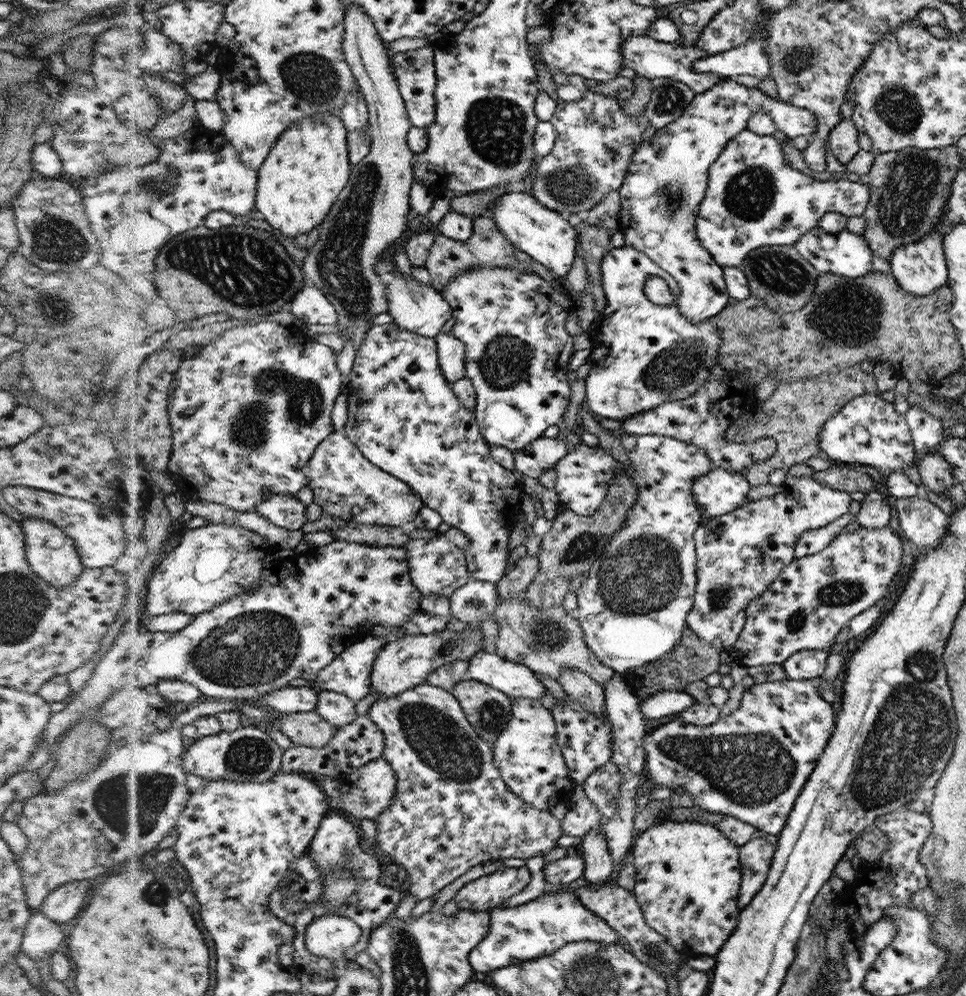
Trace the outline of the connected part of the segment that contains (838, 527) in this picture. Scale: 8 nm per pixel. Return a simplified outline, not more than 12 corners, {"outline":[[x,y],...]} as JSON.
{"outline":[[847,513],[804,533],[796,558],[822,551],[852,520]]}

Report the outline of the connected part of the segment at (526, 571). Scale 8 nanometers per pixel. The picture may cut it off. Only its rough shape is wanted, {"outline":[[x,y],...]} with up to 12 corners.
{"outline":[[525,555],[497,582],[499,598],[523,595],[539,571]]}

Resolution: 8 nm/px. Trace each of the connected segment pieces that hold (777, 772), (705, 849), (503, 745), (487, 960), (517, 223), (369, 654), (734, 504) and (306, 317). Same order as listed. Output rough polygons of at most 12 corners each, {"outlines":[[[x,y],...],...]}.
{"outlines":[[[820,677],[643,736],[644,777],[779,835],[837,719]],[[714,824],[636,836],[648,927],[716,957],[739,923],[739,847]],[[512,699],[493,744],[507,787],[538,810],[574,782],[550,710]],[[570,892],[490,910],[480,977],[571,943],[625,946]],[[526,193],[486,215],[508,242],[566,276],[576,231]],[[388,639],[354,640],[320,673],[323,690],[358,703],[373,691]],[[715,466],[691,489],[703,519],[749,502],[746,478]],[[308,283],[292,302],[300,323],[339,324],[340,313]]]}

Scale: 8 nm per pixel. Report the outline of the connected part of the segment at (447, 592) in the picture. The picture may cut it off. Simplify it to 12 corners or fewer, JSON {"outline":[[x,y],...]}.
{"outline":[[441,533],[404,548],[422,596],[450,599],[472,578],[464,549]]}

